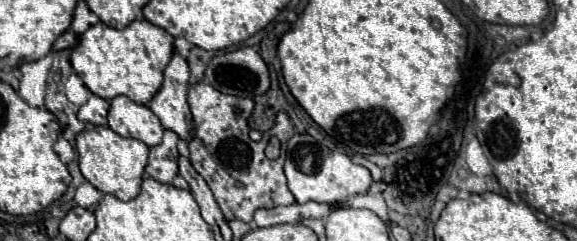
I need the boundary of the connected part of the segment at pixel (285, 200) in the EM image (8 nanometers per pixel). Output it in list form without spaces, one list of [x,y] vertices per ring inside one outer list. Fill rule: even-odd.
[[[197,82],[189,88],[187,100],[195,122],[195,138],[189,142],[191,164],[209,184],[227,220],[237,218],[243,222],[251,222],[253,212],[257,208],[273,208],[279,204],[287,206],[295,202],[283,174],[285,146],[287,140],[295,134],[295,126],[291,124],[291,118],[285,112],[277,112],[271,132],[263,136],[261,142],[253,142],[249,138],[249,126],[247,126],[247,118],[253,112],[251,98],[221,94],[219,90],[211,88],[211,84]],[[235,110],[239,110],[239,114],[235,114]],[[271,136],[277,136],[281,140],[281,156],[277,160],[269,160],[263,154],[265,144]]]

